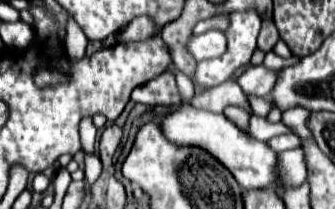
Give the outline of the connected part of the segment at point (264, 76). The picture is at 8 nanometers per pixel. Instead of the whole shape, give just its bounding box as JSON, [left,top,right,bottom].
[238,65,276,97]

